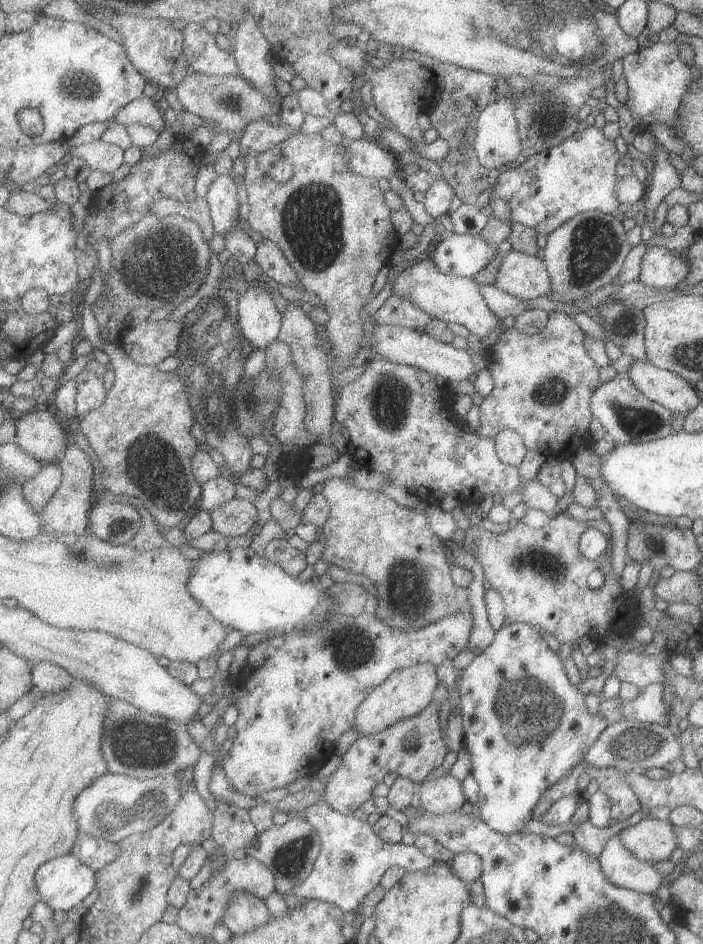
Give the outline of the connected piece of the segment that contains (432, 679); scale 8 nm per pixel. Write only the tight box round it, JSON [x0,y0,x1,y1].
[356,663,441,736]

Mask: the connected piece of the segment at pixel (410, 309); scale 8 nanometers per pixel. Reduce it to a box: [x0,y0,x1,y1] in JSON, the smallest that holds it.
[376,294,435,331]

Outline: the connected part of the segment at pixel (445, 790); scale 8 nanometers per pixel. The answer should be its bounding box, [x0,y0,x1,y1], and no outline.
[420,773,469,814]

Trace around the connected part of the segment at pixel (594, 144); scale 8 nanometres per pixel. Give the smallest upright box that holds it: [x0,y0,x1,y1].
[496,126,620,237]

